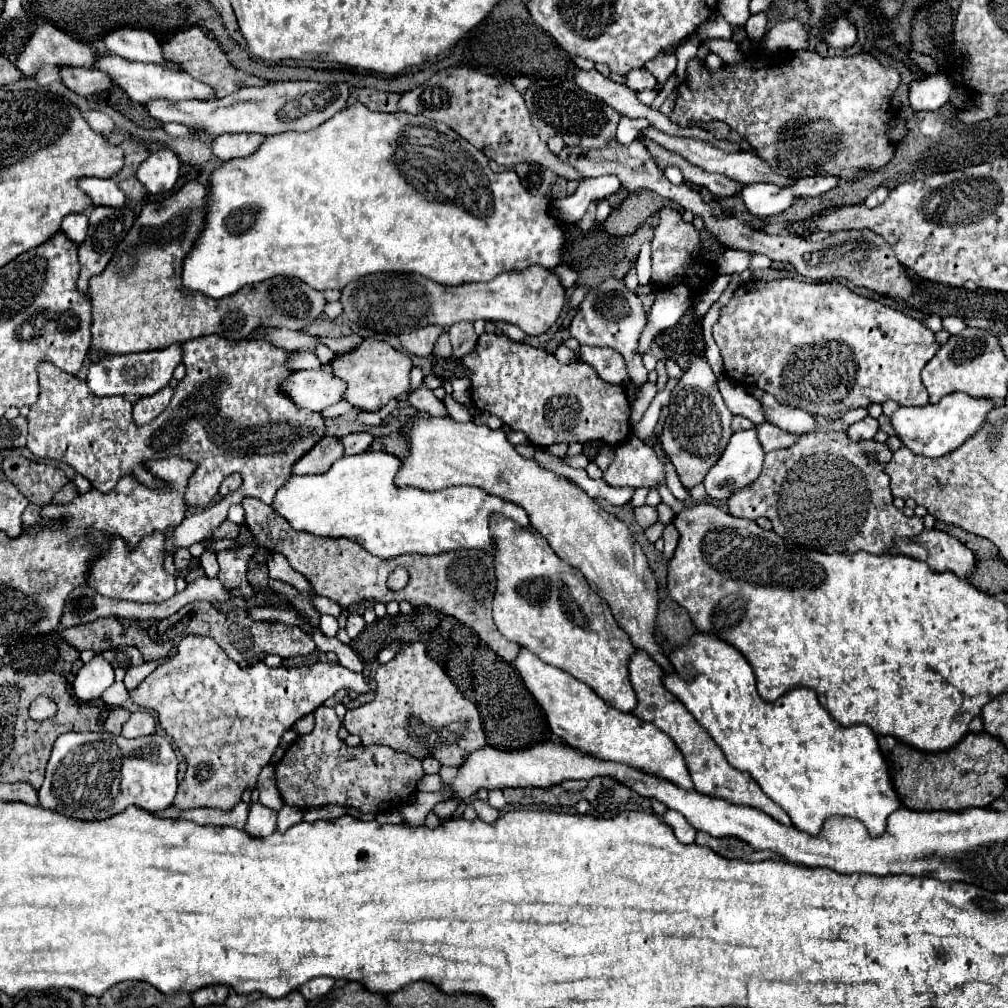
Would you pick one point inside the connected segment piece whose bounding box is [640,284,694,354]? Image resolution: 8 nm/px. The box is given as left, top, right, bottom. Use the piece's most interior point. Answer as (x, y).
(670, 304)

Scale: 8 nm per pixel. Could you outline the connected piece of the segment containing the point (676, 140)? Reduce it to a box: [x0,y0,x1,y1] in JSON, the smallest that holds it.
[640,126,792,186]

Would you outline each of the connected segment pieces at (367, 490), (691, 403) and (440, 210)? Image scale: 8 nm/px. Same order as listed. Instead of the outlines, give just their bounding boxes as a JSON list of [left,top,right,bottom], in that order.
[[272,452,528,558],[660,354,732,490],[182,102,564,298]]

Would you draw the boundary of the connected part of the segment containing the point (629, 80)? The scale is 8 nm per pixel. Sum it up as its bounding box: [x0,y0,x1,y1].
[626,68,654,92]

